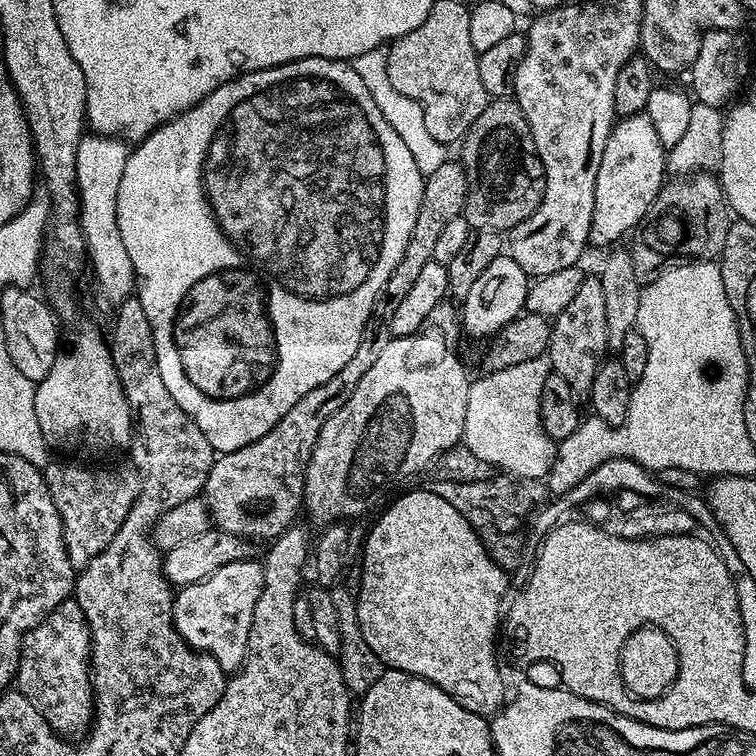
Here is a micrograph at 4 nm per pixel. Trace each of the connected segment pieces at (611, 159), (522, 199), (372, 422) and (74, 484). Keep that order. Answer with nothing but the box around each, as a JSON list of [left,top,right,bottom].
[[590,114,666,249],[458,99,544,230],[302,303,470,526],[43,463,140,565]]

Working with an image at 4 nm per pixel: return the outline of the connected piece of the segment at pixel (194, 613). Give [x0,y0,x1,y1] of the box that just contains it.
[172,558,264,674]

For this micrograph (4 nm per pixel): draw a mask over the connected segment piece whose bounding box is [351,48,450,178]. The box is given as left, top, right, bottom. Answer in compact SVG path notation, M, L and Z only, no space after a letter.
M375 48L366 54L357 56L351 61L351 65L358 74L358 78L362 78L366 90L370 90L370 98L374 98L378 110L382 110L382 118L386 118L386 122L394 126L398 138L402 138L410 154L414 154L414 163L417 164L418 170L427 178L430 174L434 174L434 170L438 170L438 166L442 166L442 162L450 159L449 149L430 134L430 126L426 126L426 114L422 106L414 102L414 98L406 98L406 94L398 94L398 90L390 86L390 74L386 74L387 61L387 51L384 48Z

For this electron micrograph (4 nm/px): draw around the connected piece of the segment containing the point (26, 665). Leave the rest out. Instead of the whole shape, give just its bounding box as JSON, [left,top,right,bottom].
[15,598,94,738]

